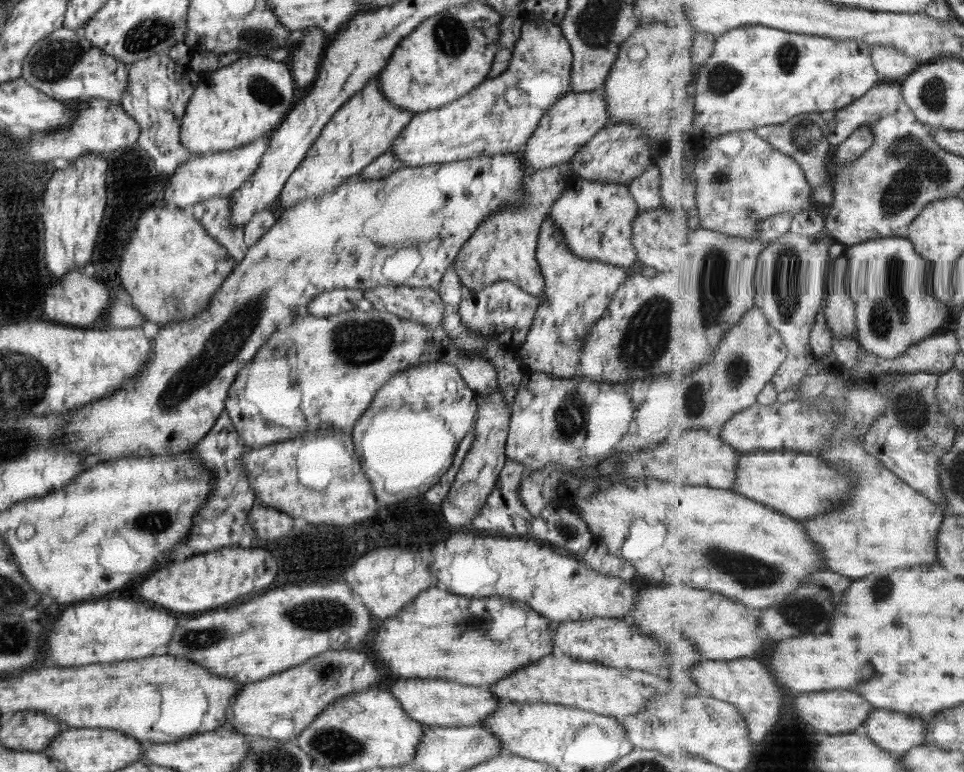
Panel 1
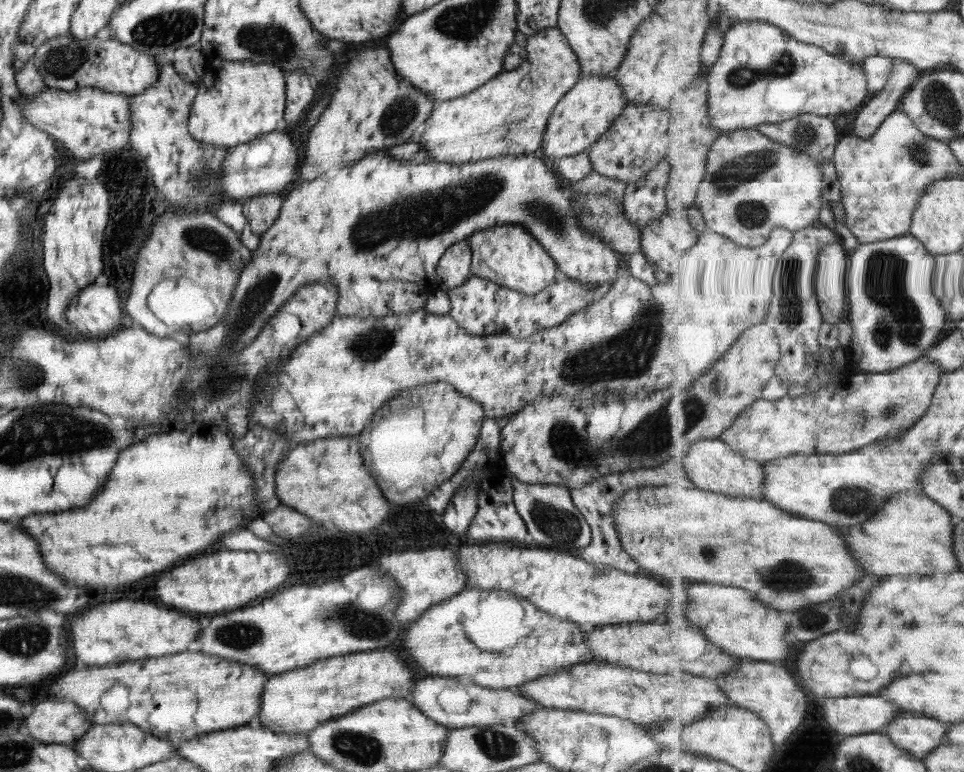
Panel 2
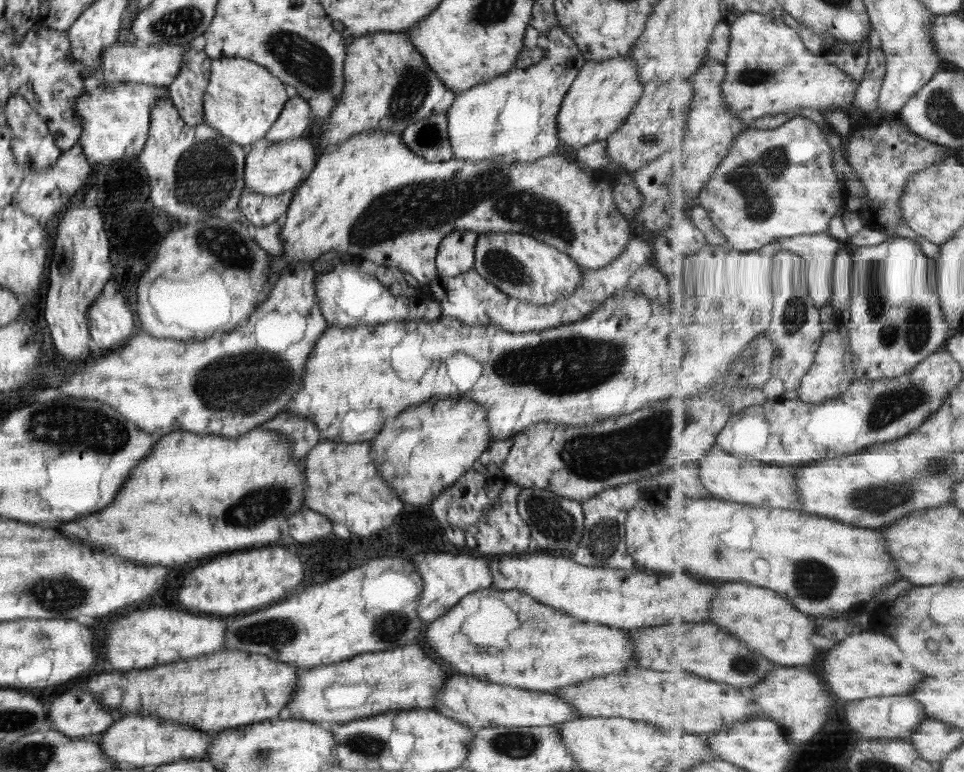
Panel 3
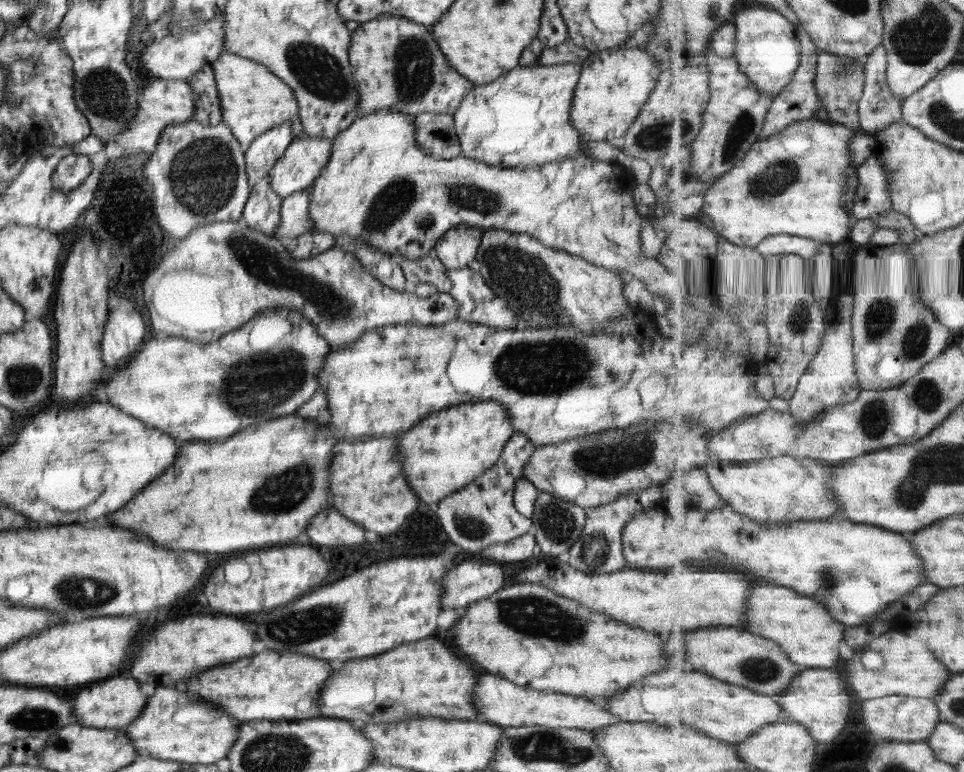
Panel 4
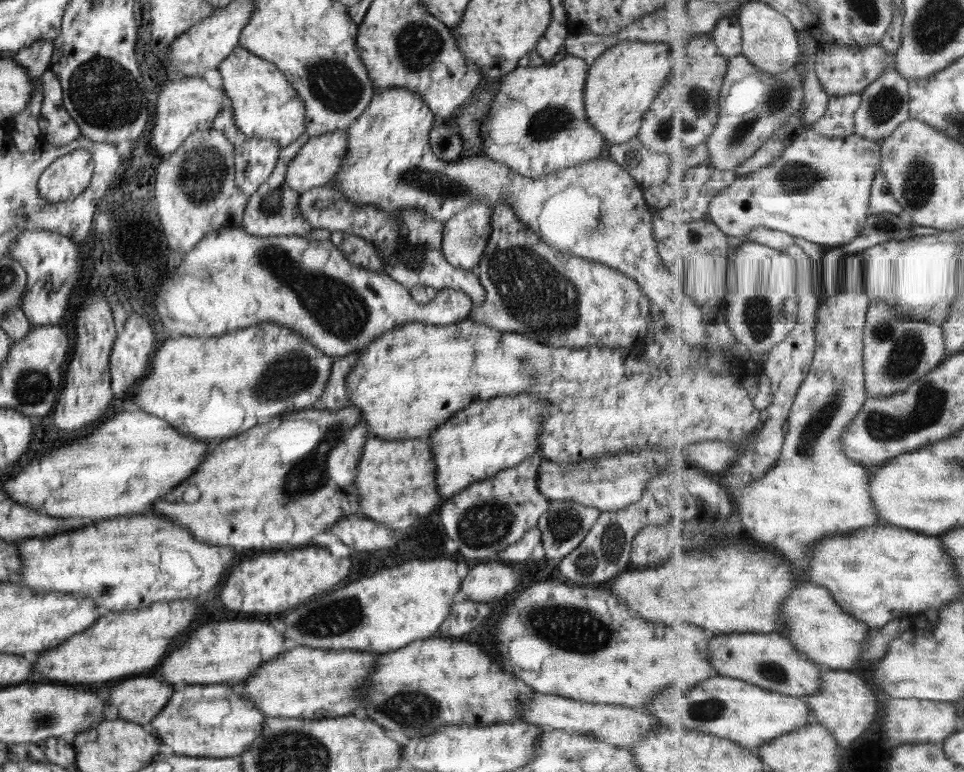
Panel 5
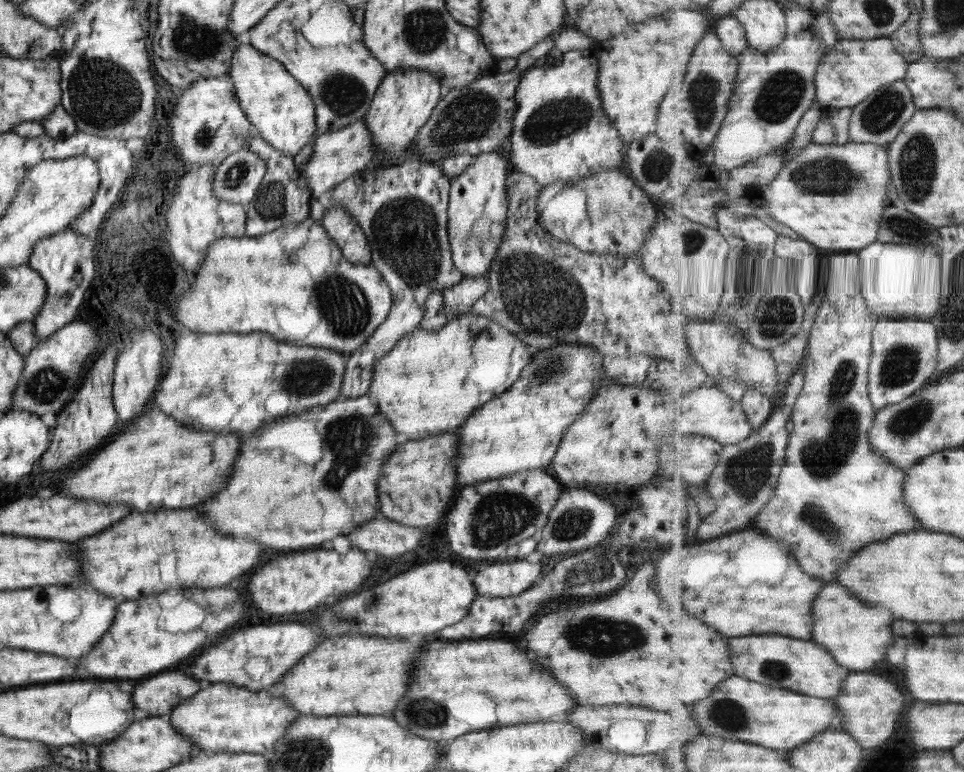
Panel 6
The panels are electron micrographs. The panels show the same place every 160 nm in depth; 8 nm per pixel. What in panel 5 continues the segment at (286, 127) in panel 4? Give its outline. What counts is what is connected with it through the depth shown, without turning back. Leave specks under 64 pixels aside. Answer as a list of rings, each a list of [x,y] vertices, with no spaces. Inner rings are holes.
[[[246,138],[233,149],[233,182],[248,196],[270,175],[280,146],[270,138]]]

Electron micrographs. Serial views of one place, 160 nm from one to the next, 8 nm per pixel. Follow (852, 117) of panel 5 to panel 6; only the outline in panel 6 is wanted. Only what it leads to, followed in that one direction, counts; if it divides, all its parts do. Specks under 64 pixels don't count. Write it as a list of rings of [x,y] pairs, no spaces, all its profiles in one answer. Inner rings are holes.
[[[853,107],[828,108],[822,122],[814,130],[814,141],[819,144],[849,144],[852,141],[850,124]]]

